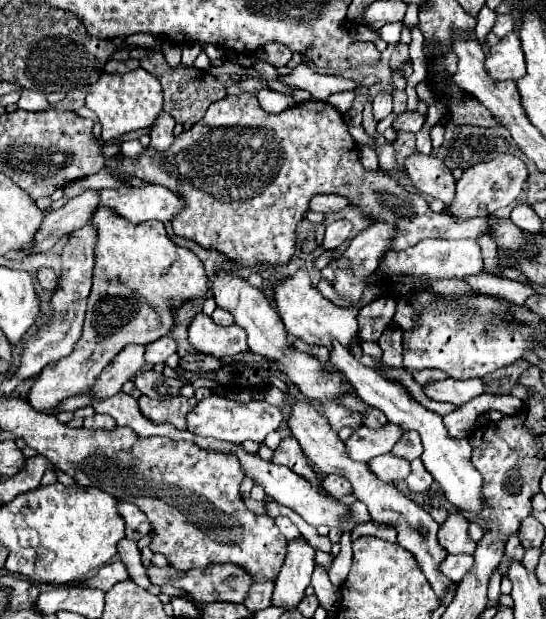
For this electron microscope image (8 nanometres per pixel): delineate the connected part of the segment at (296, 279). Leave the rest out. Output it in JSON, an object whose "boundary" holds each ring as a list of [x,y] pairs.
{"boundary":[[[297,271],[291,279],[279,283],[275,287],[275,303],[277,311],[283,319],[283,325],[289,335],[303,339],[309,345],[323,345],[329,351],[333,349],[333,339],[337,339],[341,345],[351,349],[351,341],[359,333],[357,323],[357,309],[355,307],[339,307],[327,297],[323,297],[311,283],[307,271]]]}

